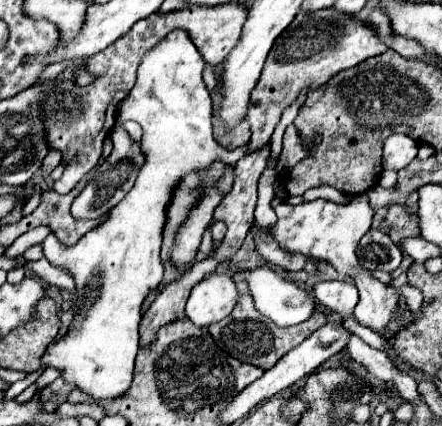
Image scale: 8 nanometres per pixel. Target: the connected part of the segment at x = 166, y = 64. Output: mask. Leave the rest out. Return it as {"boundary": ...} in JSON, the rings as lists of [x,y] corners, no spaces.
{"boundary":[[[174,29],[168,33],[158,47],[144,55],[142,65],[138,69],[138,79],[130,95],[120,103],[118,117],[132,119],[142,125],[142,151],[146,155],[146,165],[142,167],[136,185],[132,191],[110,209],[108,219],[98,227],[86,233],[74,247],[62,245],[54,235],[48,235],[42,243],[44,257],[62,269],[68,269],[78,287],[76,303],[74,303],[74,321],[68,327],[68,333],[62,343],[54,343],[42,357],[42,367],[56,367],[64,375],[64,379],[82,389],[84,393],[92,395],[94,399],[108,399],[118,397],[128,391],[132,383],[132,369],[134,359],[138,353],[138,325],[140,325],[140,305],[148,291],[156,289],[162,279],[162,261],[160,261],[160,245],[162,245],[162,227],[166,223],[166,205],[170,201],[174,185],[190,173],[198,169],[206,169],[214,161],[222,163],[236,163],[248,153],[248,145],[238,147],[233,151],[222,149],[216,139],[212,137],[212,99],[202,81],[204,71],[202,55],[196,51],[196,45],[190,41],[190,35],[184,29]]]}

